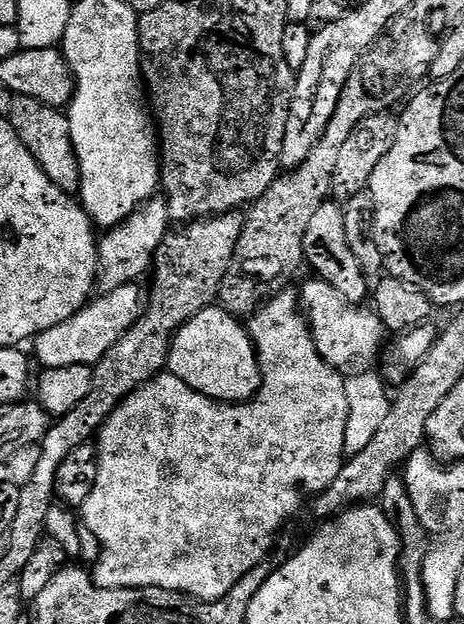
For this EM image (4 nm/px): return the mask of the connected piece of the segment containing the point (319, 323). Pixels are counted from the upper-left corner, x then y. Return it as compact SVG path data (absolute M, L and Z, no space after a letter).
M311 278L304 284L304 289L299 289L298 295L302 305L302 311L308 318L308 326L312 329L312 337L318 346L318 354L332 368L347 370L351 364L368 364L381 351L380 343L386 337L386 329L381 322L379 316L371 307L352 304L346 298L342 298L342 294L338 294L338 290L334 290L334 286L327 284L325 280L319 278Z

